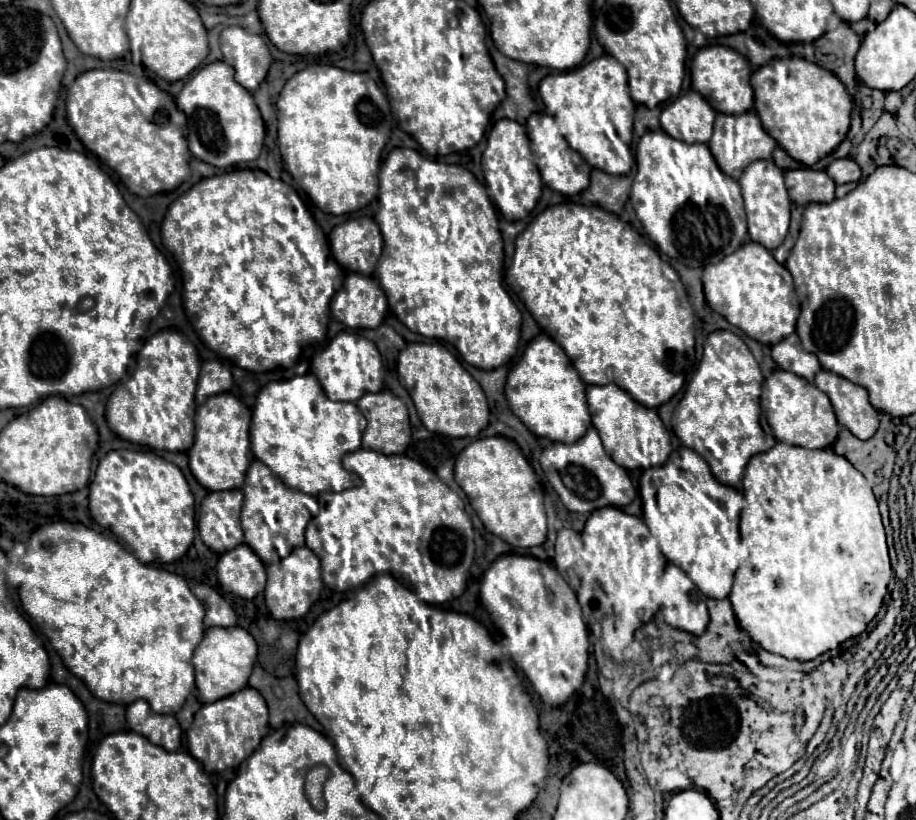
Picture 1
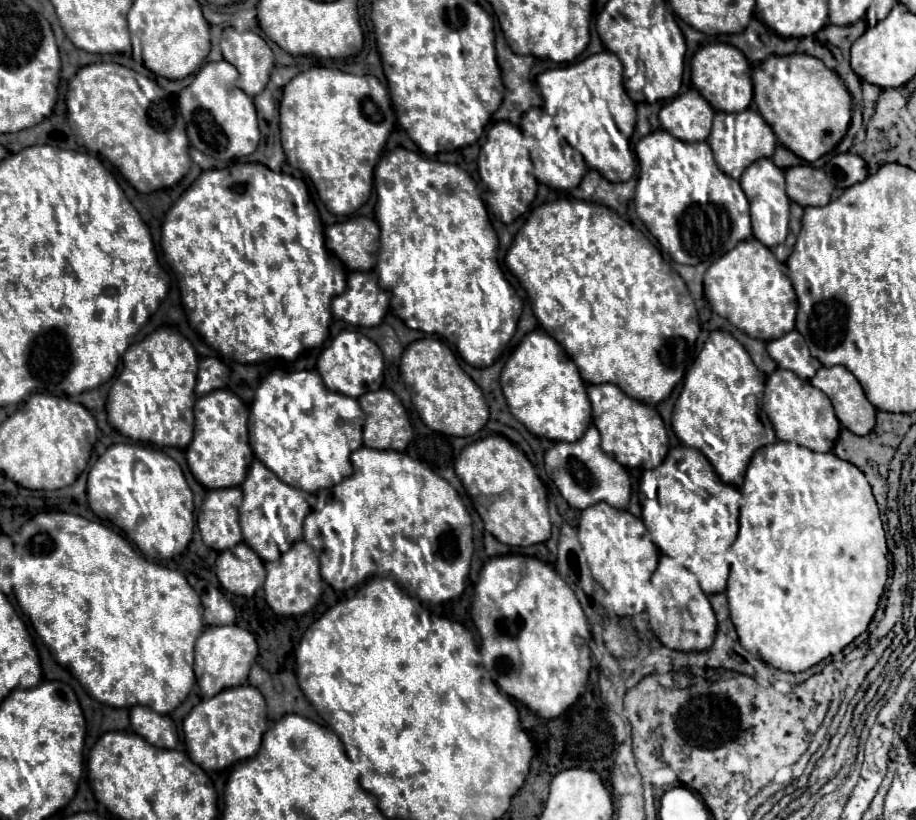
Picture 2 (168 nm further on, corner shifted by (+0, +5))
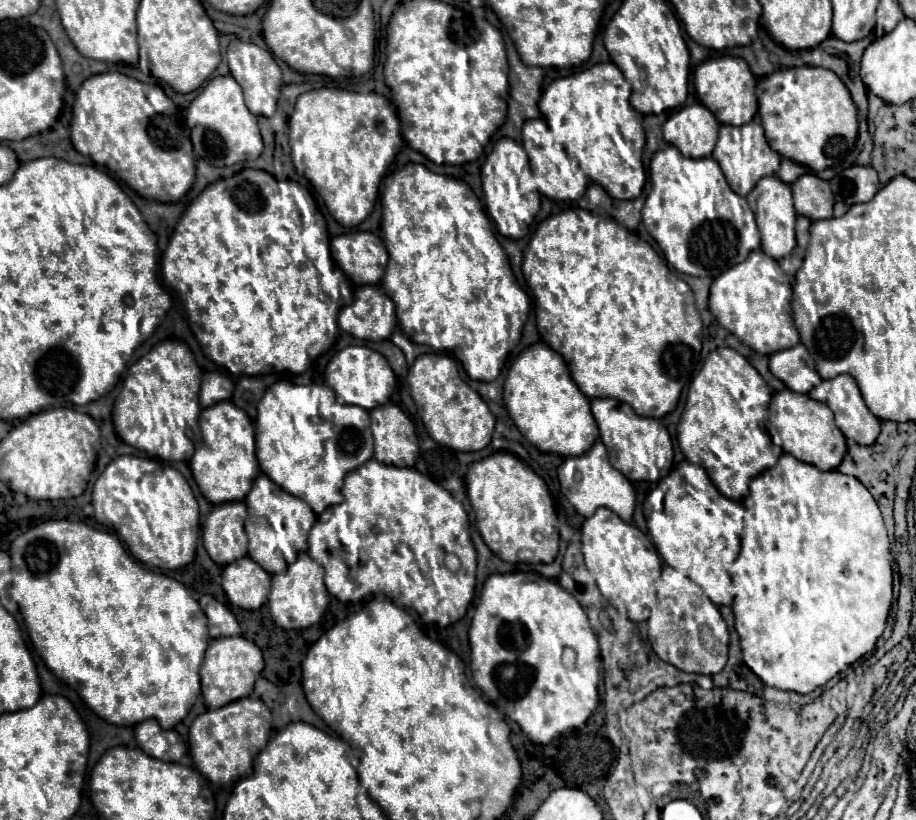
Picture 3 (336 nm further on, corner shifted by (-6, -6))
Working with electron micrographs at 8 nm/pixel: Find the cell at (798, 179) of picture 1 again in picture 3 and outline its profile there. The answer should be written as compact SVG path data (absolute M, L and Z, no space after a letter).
M805 174L797 178L791 188L797 214L809 220L823 220L833 216L833 192L829 182L817 178L815 174Z

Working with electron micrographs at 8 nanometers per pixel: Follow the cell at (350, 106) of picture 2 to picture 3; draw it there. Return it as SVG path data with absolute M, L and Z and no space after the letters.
M321 88L297 98L295 112L289 118L289 146L297 174L305 176L313 190L323 198L329 214L345 228L361 224L373 210L379 184L403 144L395 106L381 94L347 92L339 88Z

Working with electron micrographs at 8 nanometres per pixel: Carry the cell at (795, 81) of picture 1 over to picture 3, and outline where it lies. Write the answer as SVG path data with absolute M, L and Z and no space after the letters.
M779 68L759 80L757 98L765 138L777 154L819 172L837 166L853 150L857 138L857 106L845 84L827 68Z

